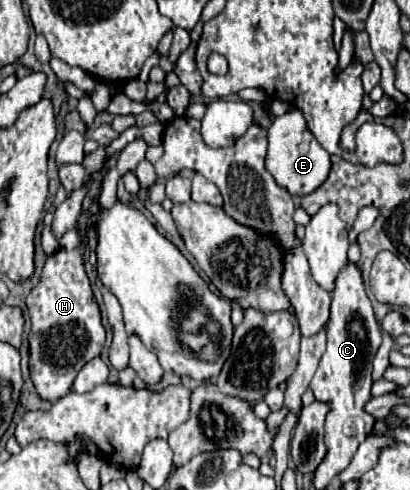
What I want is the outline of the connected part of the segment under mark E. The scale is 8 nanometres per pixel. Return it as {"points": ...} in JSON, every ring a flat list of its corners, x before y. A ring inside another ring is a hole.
{"points":[[297,108,293,112,275,118,267,134,269,134,269,148,265,156,265,168,275,178,275,182,281,188,285,188,291,196,311,194,327,180,327,174,331,170,331,156,309,132,303,114]]}

